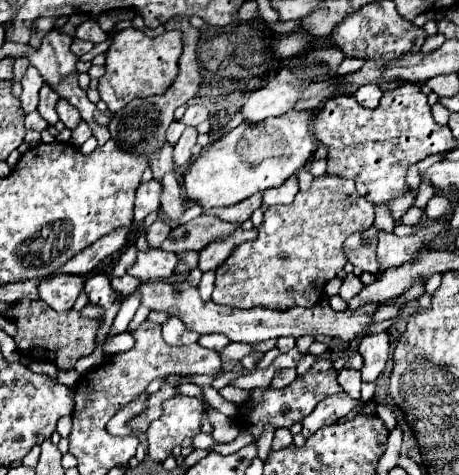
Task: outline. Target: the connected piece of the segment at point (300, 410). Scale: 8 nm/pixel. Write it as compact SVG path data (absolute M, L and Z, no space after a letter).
M318 358L312 364L312 368L304 376L296 376L296 380L290 386L286 386L282 390L274 390L272 386L268 386L268 388L254 388L244 404L234 404L234 402L222 400L222 396L212 386L204 386L202 390L204 390L206 402L210 406L214 406L214 410L226 414L228 418L232 418L232 420L236 420L240 424L244 424L246 430L254 436L254 440L258 440L268 424L274 430L278 430L278 428L290 428L292 424L300 422L304 416L308 416L316 408L316 404L322 402L326 396L342 392L336 376L338 376L338 370L334 370L334 362Z

